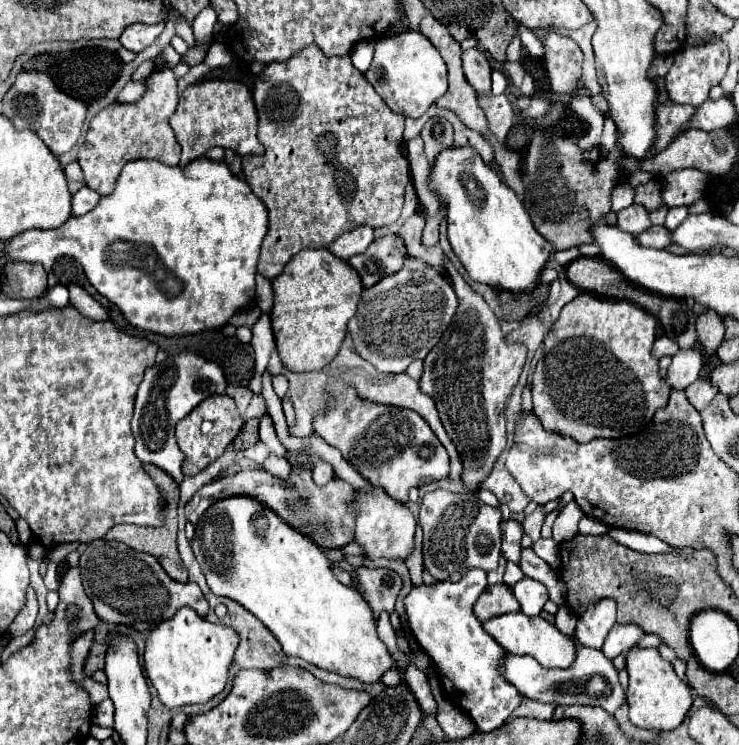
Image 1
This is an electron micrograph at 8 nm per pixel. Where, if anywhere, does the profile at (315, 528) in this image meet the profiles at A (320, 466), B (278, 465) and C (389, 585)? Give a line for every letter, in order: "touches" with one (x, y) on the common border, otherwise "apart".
A: touches (314, 481)
B: touches (278, 477)
C: apart

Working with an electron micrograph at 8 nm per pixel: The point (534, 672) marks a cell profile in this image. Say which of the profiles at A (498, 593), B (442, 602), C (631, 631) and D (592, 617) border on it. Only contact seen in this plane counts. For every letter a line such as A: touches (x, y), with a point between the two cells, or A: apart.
A: apart
B: touches (506, 679)
C: touches (606, 655)
D: touches (589, 647)

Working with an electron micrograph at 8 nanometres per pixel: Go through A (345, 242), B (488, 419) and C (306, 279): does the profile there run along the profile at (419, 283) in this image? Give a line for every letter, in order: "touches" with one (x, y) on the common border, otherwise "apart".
A: apart
B: touches (447, 326)
C: touches (356, 311)

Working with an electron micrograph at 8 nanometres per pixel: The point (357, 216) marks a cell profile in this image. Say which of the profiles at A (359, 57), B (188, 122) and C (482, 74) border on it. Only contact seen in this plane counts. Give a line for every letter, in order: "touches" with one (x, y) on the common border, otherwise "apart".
A: touches (355, 66)
B: touches (257, 129)
C: apart

